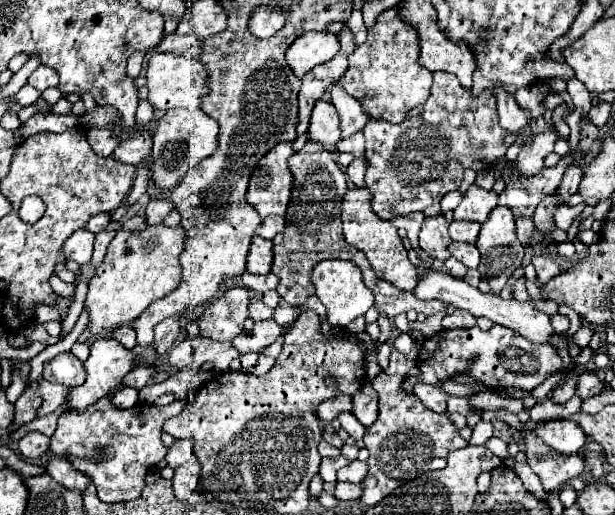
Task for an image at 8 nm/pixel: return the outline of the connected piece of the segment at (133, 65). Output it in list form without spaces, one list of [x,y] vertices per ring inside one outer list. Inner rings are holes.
[[[137,52],[137,54],[133,54],[133,56],[129,58],[129,62],[127,62],[127,74],[129,74],[131,78],[139,76],[141,64],[143,64],[143,56],[145,56],[145,52]]]

